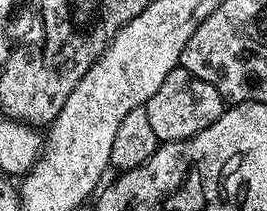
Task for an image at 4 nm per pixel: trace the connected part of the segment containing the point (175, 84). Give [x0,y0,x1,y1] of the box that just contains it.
[145,68,226,143]

